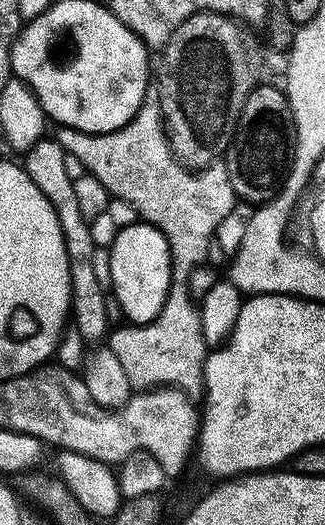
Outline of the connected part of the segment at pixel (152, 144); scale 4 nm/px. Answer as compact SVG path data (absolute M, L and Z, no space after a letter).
M156 88L148 89L138 116L134 116L132 123L118 132L94 135L64 128L59 133L58 141L64 151L72 158L76 157L88 169L85 171L108 189L113 199L121 198L122 201L129 202L141 214L139 217L145 223L160 230L169 242L172 253L172 290L161 314L148 326L120 330L116 335L113 333L110 338L110 349L123 365L123 371L132 382L133 391L171 388L182 390L189 396L203 395L204 366L208 363L209 351L200 350L204 342L203 320L190 283L193 272L207 263L204 261L207 260L208 253L214 250L214 239L222 220L226 220L226 216L230 216L238 208L234 184L230 180L227 169L223 165L216 164L211 168L193 172L189 167L176 161L172 153L172 145L168 142L164 113L160 107L160 92Z

